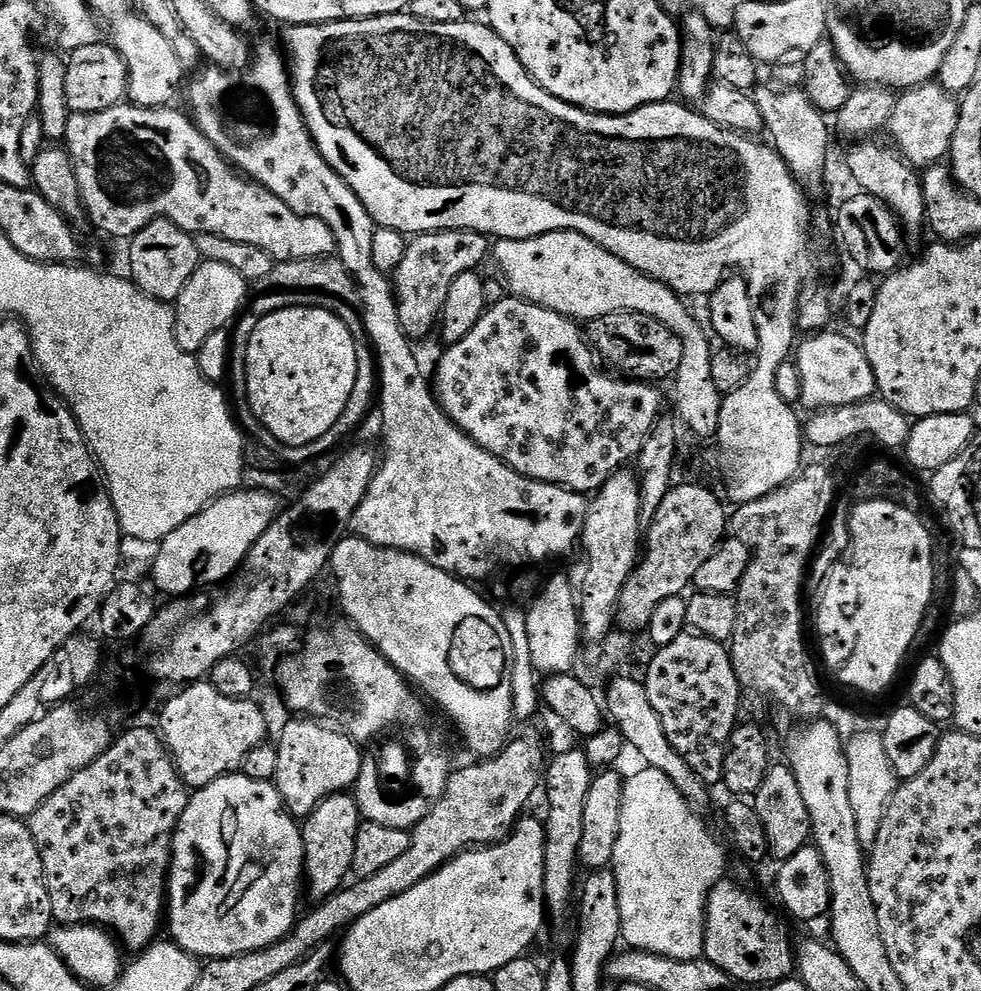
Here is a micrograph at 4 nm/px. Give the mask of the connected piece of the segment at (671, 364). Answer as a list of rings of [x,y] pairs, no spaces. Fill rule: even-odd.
[[[637,312],[606,314],[597,320],[587,321],[586,335],[588,343],[596,349],[599,359],[609,369],[623,374],[629,380],[652,382],[657,379],[655,376],[672,378],[684,367],[682,338],[678,338],[678,334],[658,318],[650,318],[650,314]]]

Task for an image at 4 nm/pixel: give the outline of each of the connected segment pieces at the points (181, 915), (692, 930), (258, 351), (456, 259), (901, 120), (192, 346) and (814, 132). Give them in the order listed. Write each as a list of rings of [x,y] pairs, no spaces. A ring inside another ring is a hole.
[[[229,774],[223,776],[214,782],[210,782],[210,786],[195,789],[195,791],[189,795],[186,810],[178,822],[176,833],[172,835],[172,867],[168,869],[168,898],[166,901],[167,931],[168,928],[172,931],[171,939],[179,946],[179,948],[186,950],[189,954],[191,954],[191,956],[195,956],[197,958],[211,958],[213,960],[217,960],[218,958],[226,958],[227,956],[237,956],[238,954],[253,952],[254,950],[262,950],[266,946],[270,946],[274,942],[281,940],[282,937],[288,936],[292,933],[292,928],[296,925],[297,919],[302,912],[302,909],[300,909],[300,892],[302,896],[302,885],[304,883],[304,834],[301,825],[298,823],[297,817],[293,816],[292,813],[288,811],[288,807],[284,805],[284,799],[280,797],[280,791],[276,788],[275,783],[270,780],[255,780],[254,778],[246,778],[243,774]]]
[[[647,766],[641,767],[641,769],[641,772],[634,773],[632,777],[629,775],[624,782],[622,830],[618,830],[618,846],[614,846],[614,858],[610,865],[618,882],[618,908],[622,914],[620,934],[623,943],[629,949],[637,952],[649,952],[675,960],[699,960],[704,954],[704,911],[708,909],[708,895],[710,890],[714,890],[714,886],[719,880],[725,879],[727,872],[724,871],[728,868],[728,856],[724,853],[719,838],[708,829],[707,822],[700,817],[703,815],[689,804],[687,798],[678,790],[678,786],[674,786],[674,782],[670,782],[670,778],[666,778],[666,774],[662,774],[662,770],[654,770]]]
[[[311,303],[287,307],[277,312],[265,311],[258,326],[254,326],[254,334],[250,334],[244,359],[248,407],[260,425],[278,438],[280,445],[306,448],[315,445],[315,440],[327,437],[338,418],[342,418],[346,402],[350,402],[350,394],[354,394],[354,382],[358,378],[358,354],[346,322],[342,322],[342,318],[330,310],[317,308]]]
[[[451,228],[445,232],[422,232],[413,235],[398,270],[391,273],[392,287],[396,290],[396,301],[402,328],[408,339],[419,342],[431,332],[437,331],[440,315],[446,306],[446,294],[454,278],[467,272],[475,272],[490,256],[490,240],[483,232],[469,228]]]
[[[929,82],[907,89],[897,99],[887,131],[892,132],[891,143],[898,149],[900,155],[909,164],[923,170],[943,161],[951,153],[952,139],[959,117],[960,106],[957,97],[941,88],[939,83]]]
[[[205,260],[199,264],[190,282],[186,282],[182,294],[174,301],[178,346],[193,354],[200,352],[202,342],[206,342],[210,334],[228,328],[241,315],[249,299],[248,288],[249,281],[244,280],[242,274],[238,274],[238,270],[225,266],[223,262]]]
[[[757,87],[754,99],[762,114],[764,132],[771,147],[788,164],[792,179],[800,186],[801,192],[809,198],[824,192],[824,167],[828,164],[828,124],[825,113],[818,111],[814,102],[804,93],[803,87],[786,88]]]

